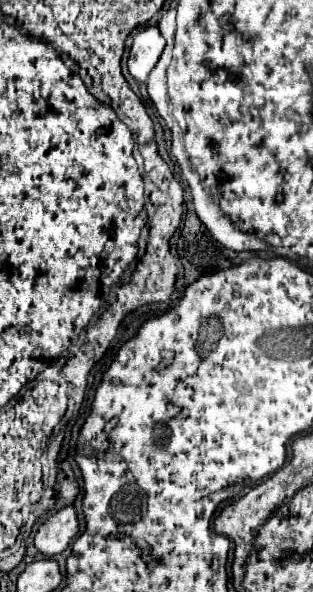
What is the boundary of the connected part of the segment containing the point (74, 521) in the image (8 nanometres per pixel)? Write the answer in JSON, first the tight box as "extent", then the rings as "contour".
{"extent":[34,506,78,558],"contour":[[[66,506],[60,512],[52,514],[38,528],[34,544],[44,556],[52,558],[52,556],[64,552],[76,534],[78,534],[78,514],[76,514],[74,506]]]}

